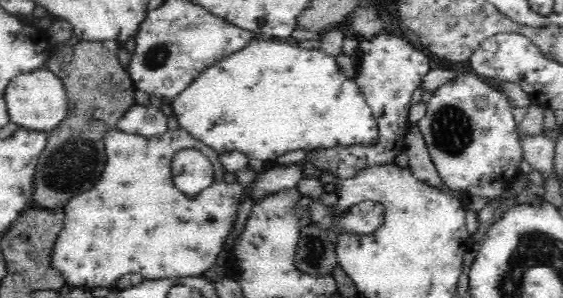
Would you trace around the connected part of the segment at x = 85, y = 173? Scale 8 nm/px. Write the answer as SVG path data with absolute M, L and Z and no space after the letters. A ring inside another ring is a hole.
M115 40L79 41L74 46L65 48L61 54L50 54L45 66L63 81L67 93L68 114L57 128L49 131L47 148L43 150L34 172L32 199L40 207L62 209L73 196L91 190L102 175L106 162L104 136L107 132L116 130L119 118L122 118L135 105L134 92L136 88L127 69L119 62L117 54L119 54L120 48L119 43Z

